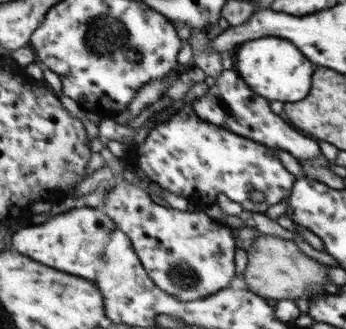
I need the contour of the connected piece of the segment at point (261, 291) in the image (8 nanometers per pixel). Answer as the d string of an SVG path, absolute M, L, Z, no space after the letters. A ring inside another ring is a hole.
M259 233L258 237L252 243L252 250L248 253L248 265L242 274L244 283L241 287L254 292L263 299L298 299L322 296L326 293L326 284L328 283L328 266L315 262L306 256L296 246L292 240L280 238L278 236L265 235Z

